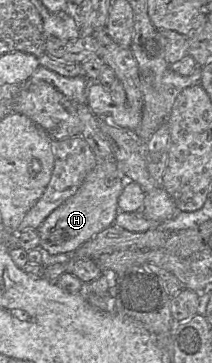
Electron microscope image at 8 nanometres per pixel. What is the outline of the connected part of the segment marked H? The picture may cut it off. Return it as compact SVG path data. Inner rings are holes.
M116 161L97 162L78 190L56 208L37 228L40 249L49 255L75 252L100 231L114 224L119 212L118 198L127 180L118 170Z

